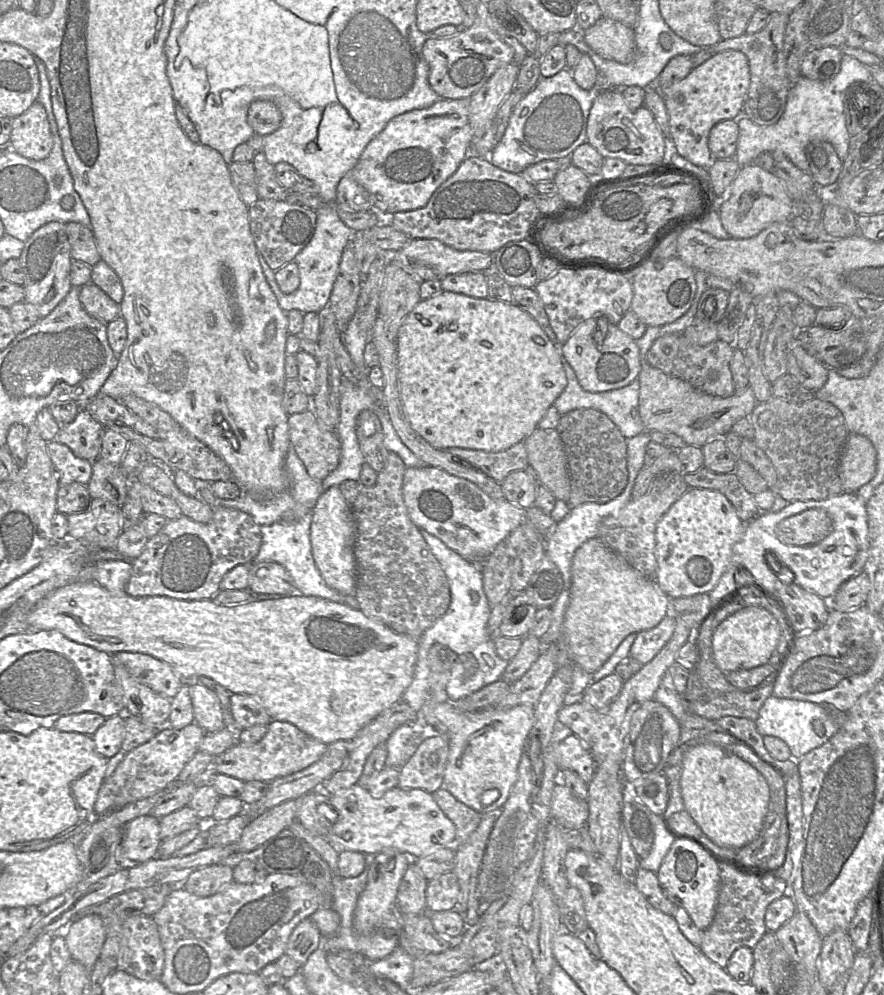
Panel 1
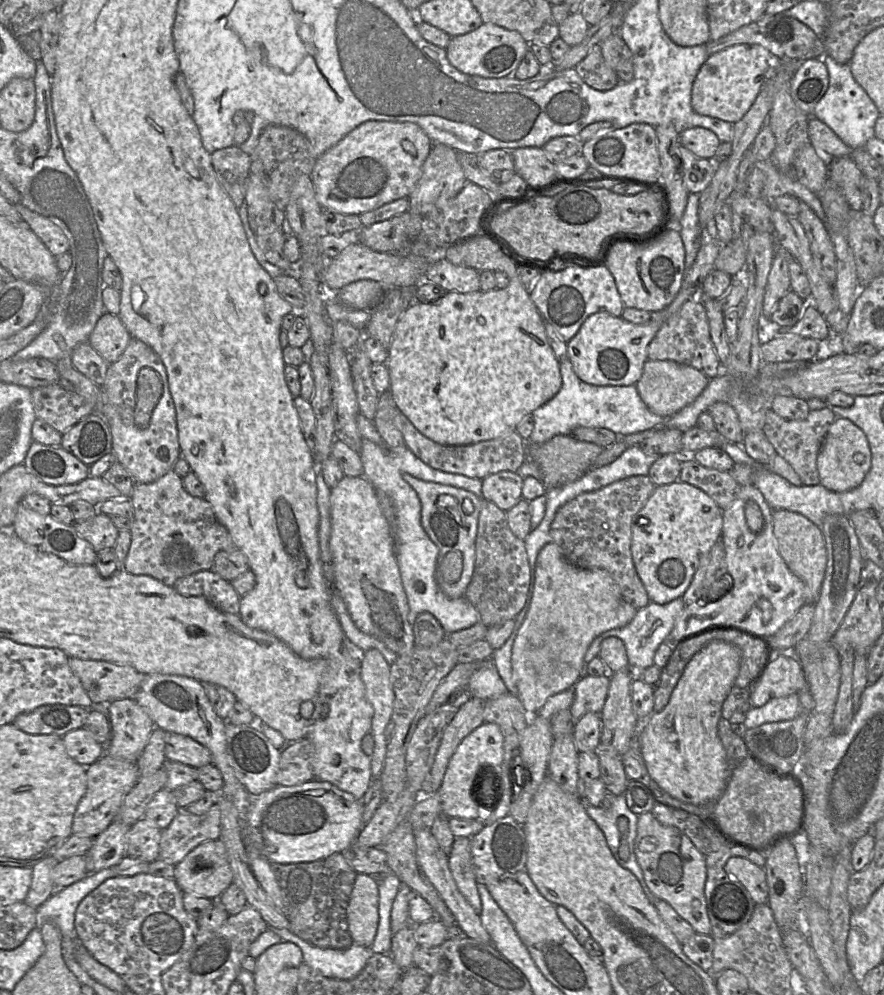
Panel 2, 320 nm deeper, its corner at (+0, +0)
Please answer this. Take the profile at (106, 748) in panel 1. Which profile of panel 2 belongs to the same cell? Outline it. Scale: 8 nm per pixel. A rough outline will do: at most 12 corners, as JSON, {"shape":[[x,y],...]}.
{"shape":[[84,728],[62,737],[67,754],[87,768],[104,753]]}

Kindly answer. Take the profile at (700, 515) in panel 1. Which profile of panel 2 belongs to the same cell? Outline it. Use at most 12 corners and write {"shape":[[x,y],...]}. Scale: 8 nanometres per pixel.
{"shape":[[680,480],[633,519],[650,602],[683,596],[721,539],[723,509]]}

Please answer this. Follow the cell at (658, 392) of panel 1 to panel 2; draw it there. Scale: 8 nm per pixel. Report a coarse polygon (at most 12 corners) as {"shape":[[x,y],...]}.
{"shape":[[647,359],[635,385],[651,412],[669,417],[709,380],[692,366]]}

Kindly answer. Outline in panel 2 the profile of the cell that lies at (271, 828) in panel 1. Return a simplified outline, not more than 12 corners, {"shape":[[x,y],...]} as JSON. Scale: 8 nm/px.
{"shape":[[224,843],[175,865],[182,893],[218,900],[233,881]]}

